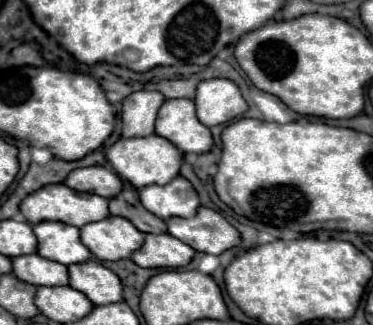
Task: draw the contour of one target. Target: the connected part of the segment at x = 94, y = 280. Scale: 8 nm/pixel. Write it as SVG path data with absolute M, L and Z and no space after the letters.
M83 262L69 266L69 286L83 292L95 306L121 302L123 286L117 274L99 262Z

